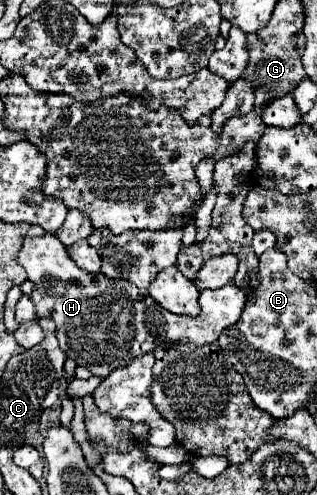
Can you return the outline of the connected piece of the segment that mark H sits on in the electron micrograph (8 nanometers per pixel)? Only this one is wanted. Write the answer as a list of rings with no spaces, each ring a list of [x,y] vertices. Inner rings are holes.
[[[43,227],[29,229],[17,261],[25,267],[27,279],[35,285],[31,301],[35,303],[37,319],[53,319],[61,351],[101,379],[119,367],[127,367],[133,359],[153,353],[157,347],[215,343],[219,333],[239,319],[247,297],[245,291],[235,285],[205,289],[199,295],[201,313],[197,317],[169,313],[155,303],[147,291],[133,287],[129,281],[109,279],[107,275],[87,273],[77,267],[67,255],[65,245]]]

